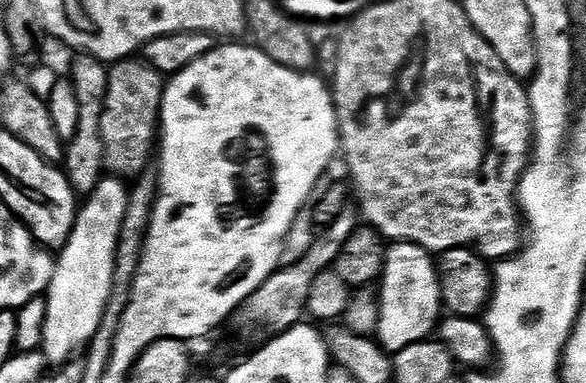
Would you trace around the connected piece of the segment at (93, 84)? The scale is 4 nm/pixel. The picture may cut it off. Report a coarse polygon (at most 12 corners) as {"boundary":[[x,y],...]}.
{"boundary":[[74,58],[77,131],[61,162],[76,194],[105,176],[101,115],[109,69]]}

